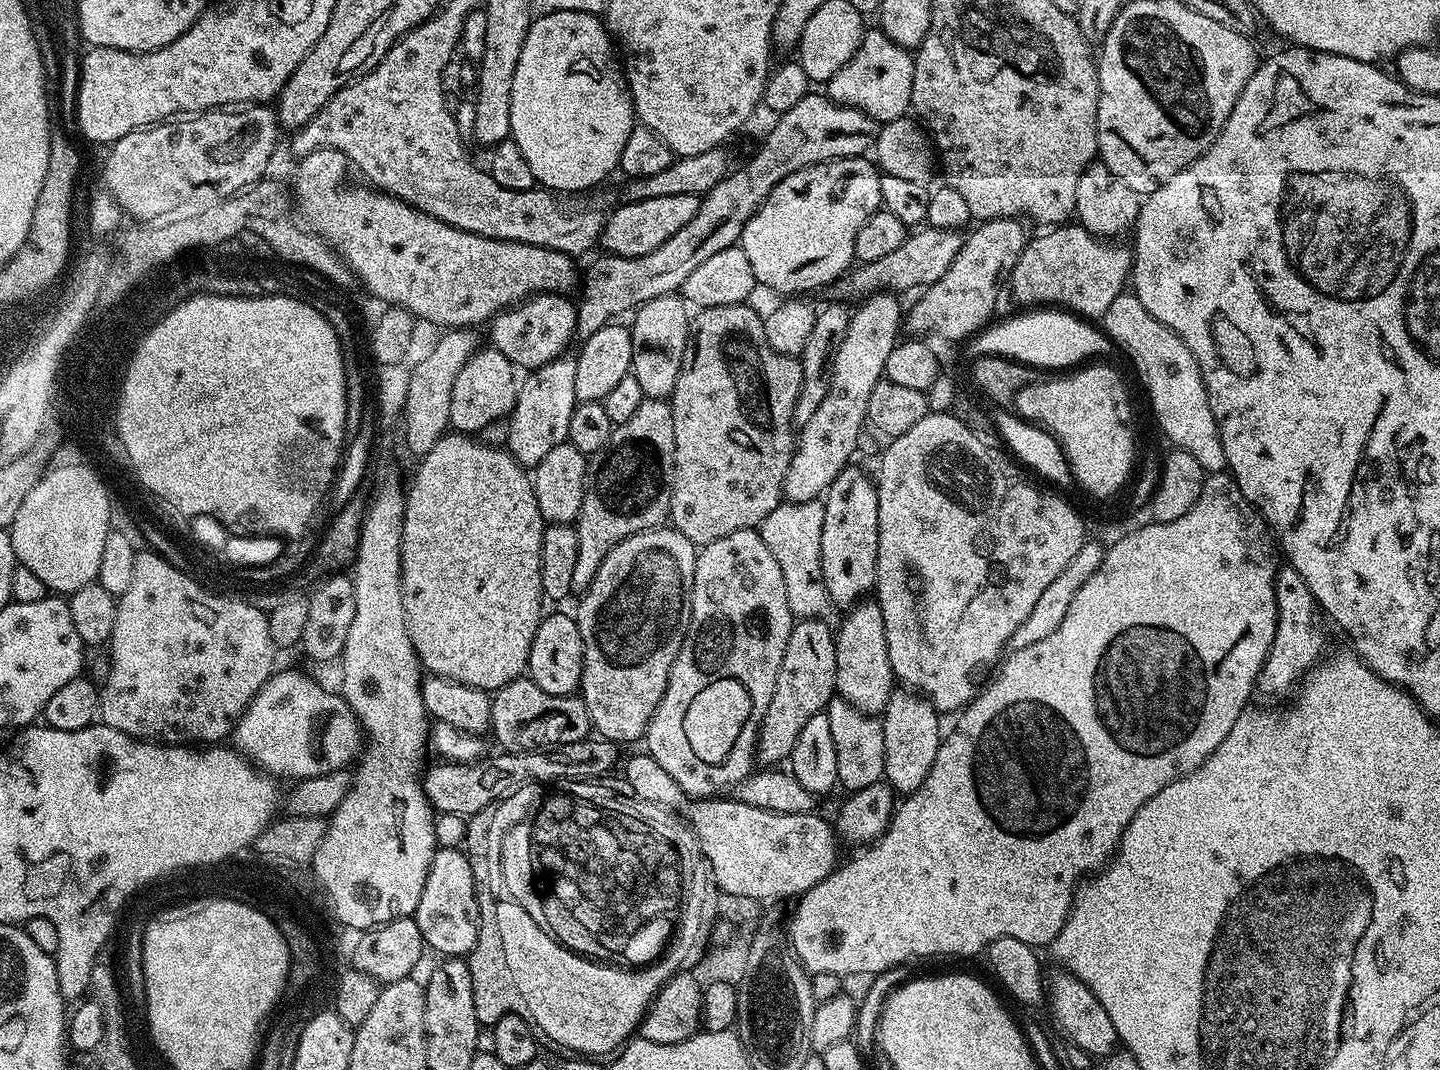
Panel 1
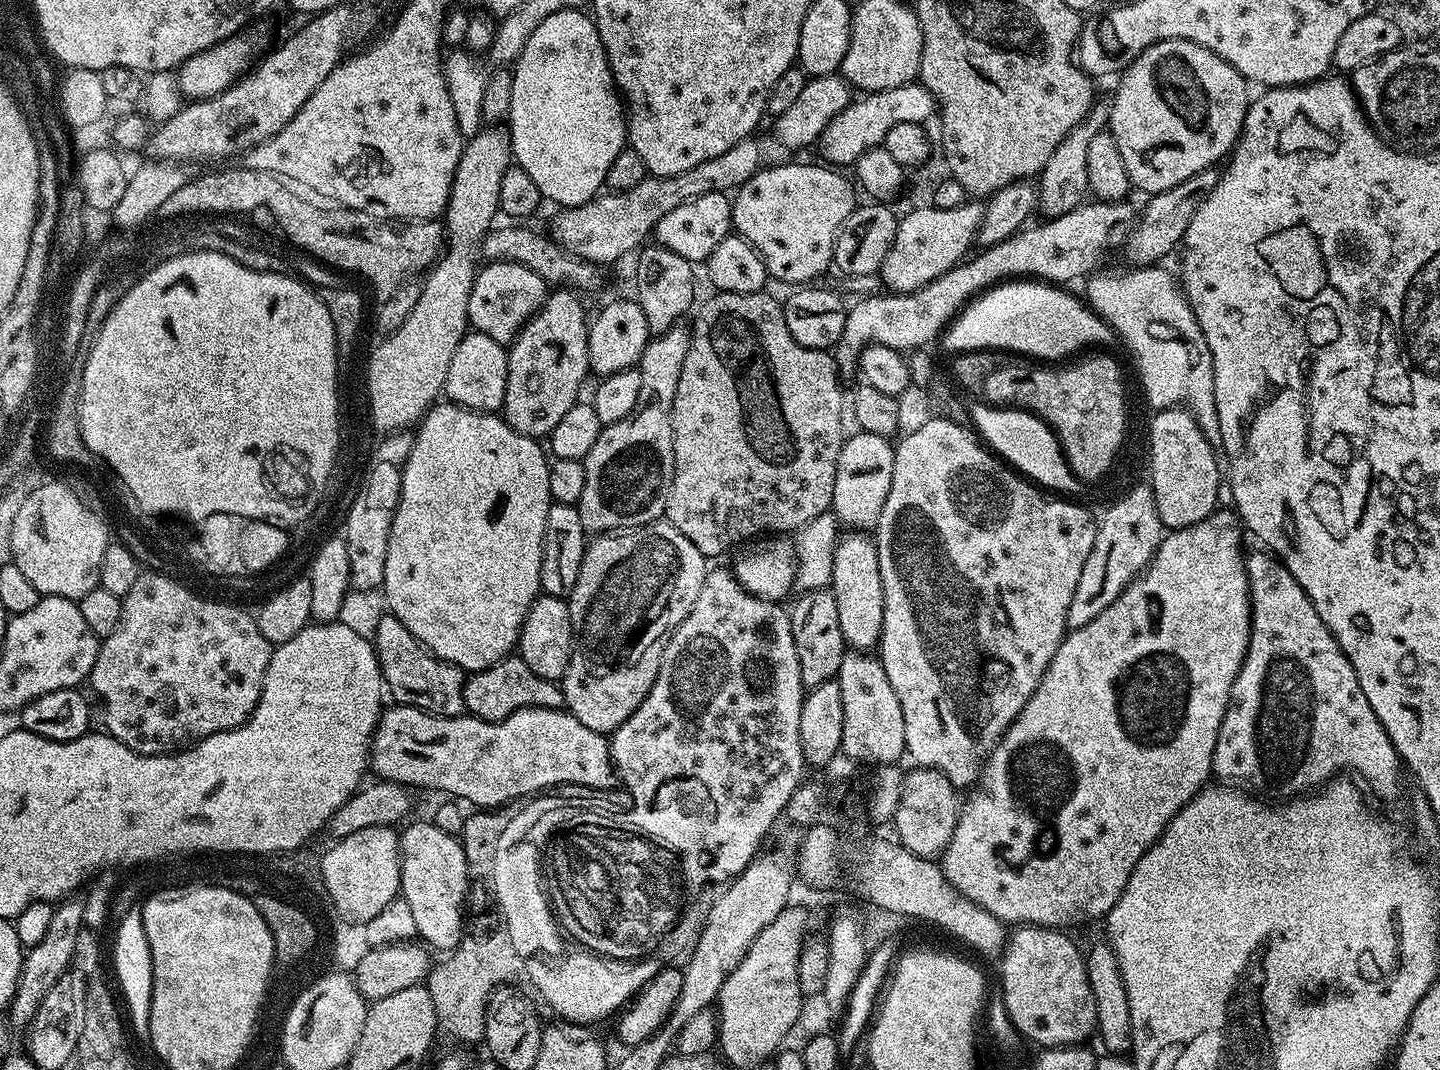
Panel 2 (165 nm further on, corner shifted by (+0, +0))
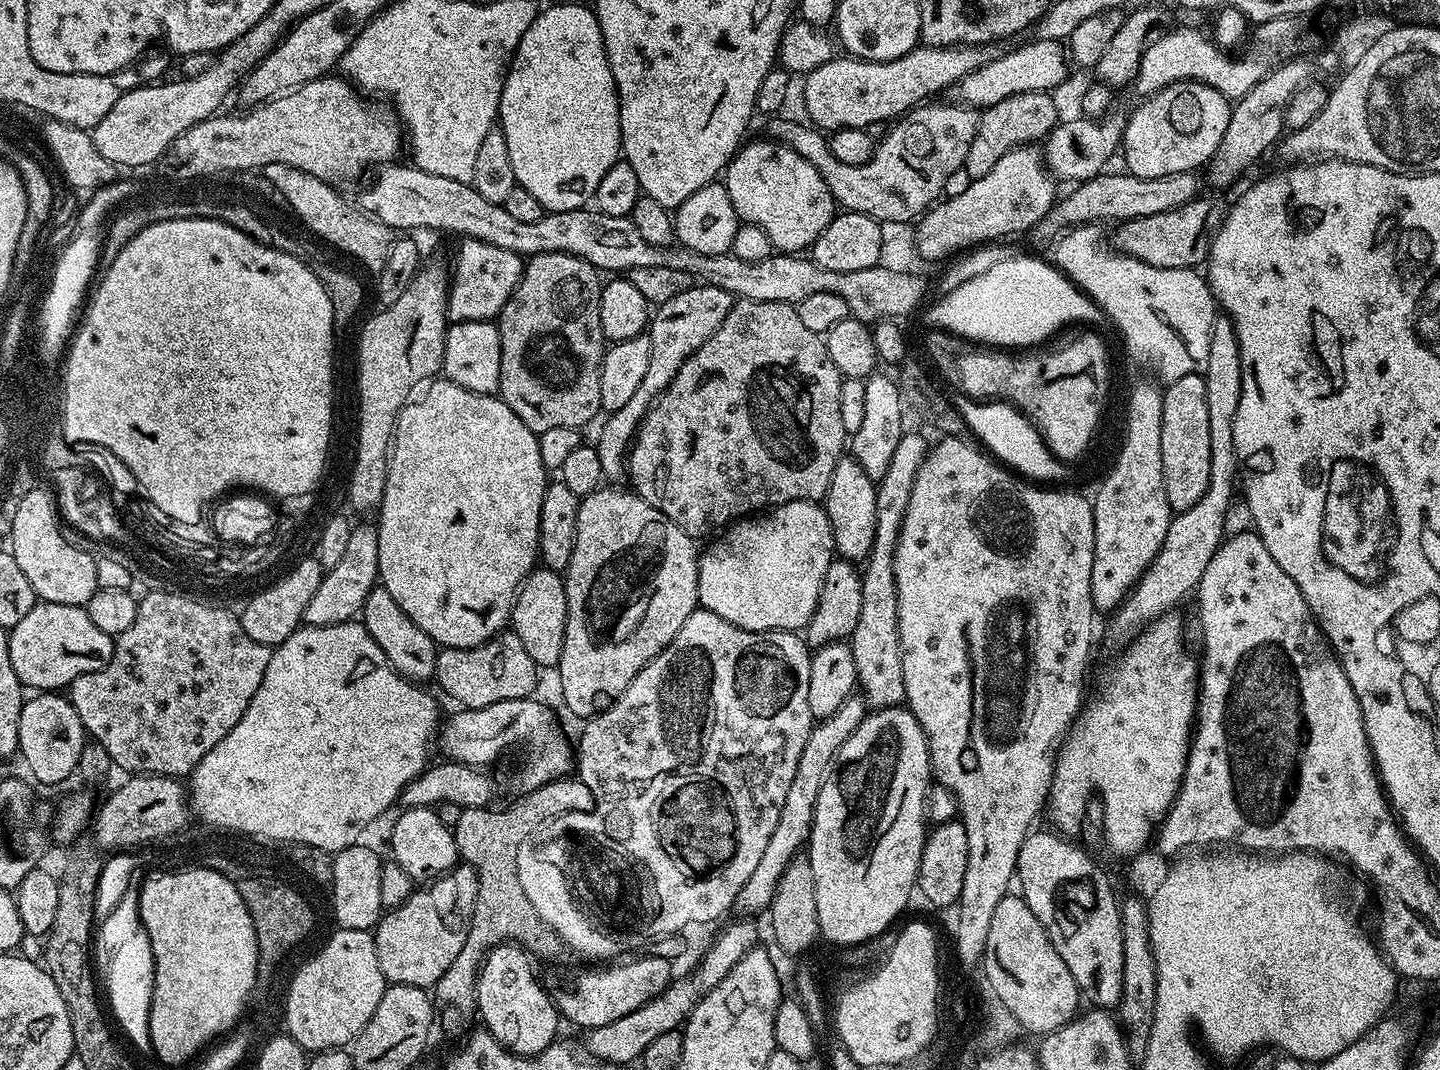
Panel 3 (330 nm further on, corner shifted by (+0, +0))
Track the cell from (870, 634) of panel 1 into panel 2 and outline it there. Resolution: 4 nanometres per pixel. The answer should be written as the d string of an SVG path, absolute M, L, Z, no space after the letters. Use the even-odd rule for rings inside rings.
M849 531L841 535L833 550L833 574L830 590L838 605L838 626L842 626L842 638L849 649L867 653L880 643L884 595L882 574L878 570L876 541L871 535ZM848 535L848 536L845 536Z

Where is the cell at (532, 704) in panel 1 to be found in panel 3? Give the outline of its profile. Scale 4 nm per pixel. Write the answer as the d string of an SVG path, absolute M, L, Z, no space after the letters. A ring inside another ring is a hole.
M511 630L499 632L494 638L490 638L485 644L479 644L473 648L440 648L436 653L435 683L440 683L440 688L452 700L457 700L461 709L485 708L494 706L494 702L506 702L507 700L526 700L533 695L536 688L536 675L538 669L534 658L526 654L526 646L518 638L518 634Z

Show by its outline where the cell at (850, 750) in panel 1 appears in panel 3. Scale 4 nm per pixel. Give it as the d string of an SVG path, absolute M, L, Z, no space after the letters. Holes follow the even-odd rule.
M905 431L904 437L898 442L898 450L894 450L894 458L890 458L890 467L886 469L886 474L879 480L876 485L876 529L874 530L874 546L870 550L868 559L863 561L862 575L860 581L862 582L862 610L858 617L858 626L854 626L850 643L852 646L852 653L854 654L854 666L856 667L856 682L862 695L873 709L890 708L893 706L900 706L905 703L904 698L904 679L902 678L902 658L900 657L900 639L898 638L898 594L896 593L896 583L894 582L894 550L898 542L898 534L900 527L904 521L904 511L910 502L910 490L914 490L914 478L918 474L918 470L922 466L922 462L928 457L928 450L930 447L930 440L924 436L919 436L919 431Z

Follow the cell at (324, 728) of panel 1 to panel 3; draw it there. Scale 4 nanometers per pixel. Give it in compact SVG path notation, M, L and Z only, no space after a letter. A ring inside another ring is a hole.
M536 698L526 700L507 700L506 702L494 702L494 706L485 708L469 708L467 710L456 710L452 717L445 719L438 728L438 748L445 752L449 761L458 764L470 764L473 766L488 766L492 764L507 748L515 744L528 744L528 760L521 768L520 784L525 793L533 792L534 789L548 784L551 780L565 779L574 768L574 748L568 745L566 737L560 733L556 725L556 716L544 704L539 704Z

